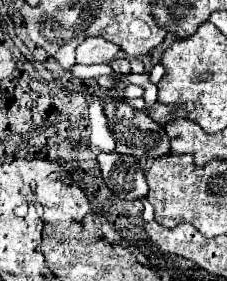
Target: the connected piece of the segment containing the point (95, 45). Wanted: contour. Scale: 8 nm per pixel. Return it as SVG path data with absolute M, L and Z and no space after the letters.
M87 37L77 47L77 63L83 63L83 65L109 63L111 59L115 59L119 55L121 55L121 47L103 37Z

